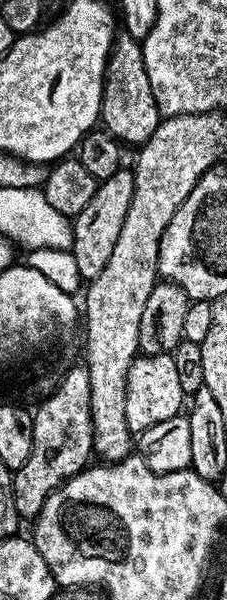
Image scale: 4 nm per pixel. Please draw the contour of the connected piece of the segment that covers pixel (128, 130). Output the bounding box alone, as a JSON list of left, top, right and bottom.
[99,31,161,147]

